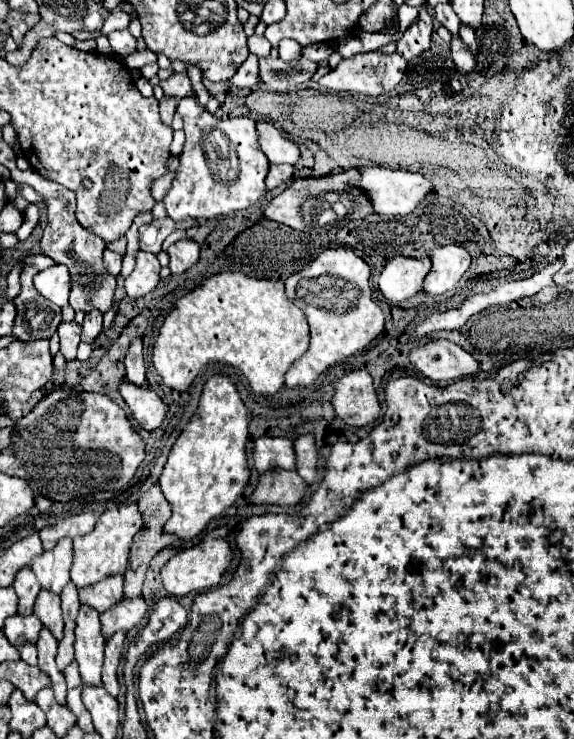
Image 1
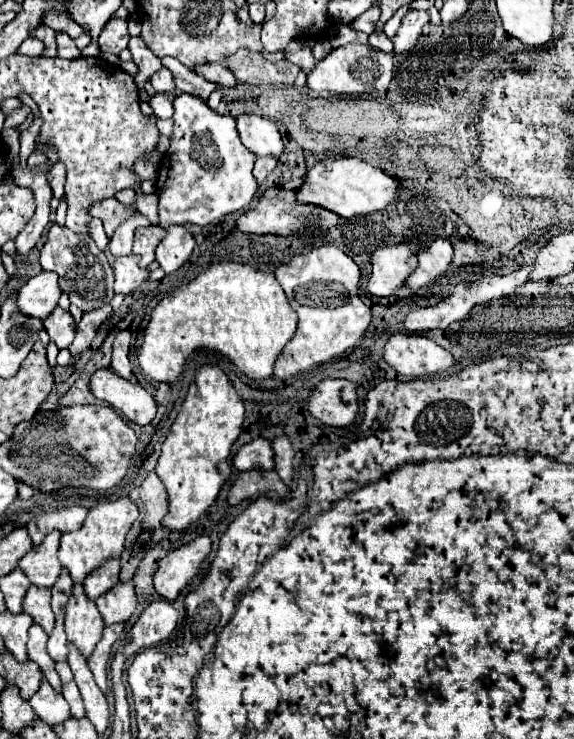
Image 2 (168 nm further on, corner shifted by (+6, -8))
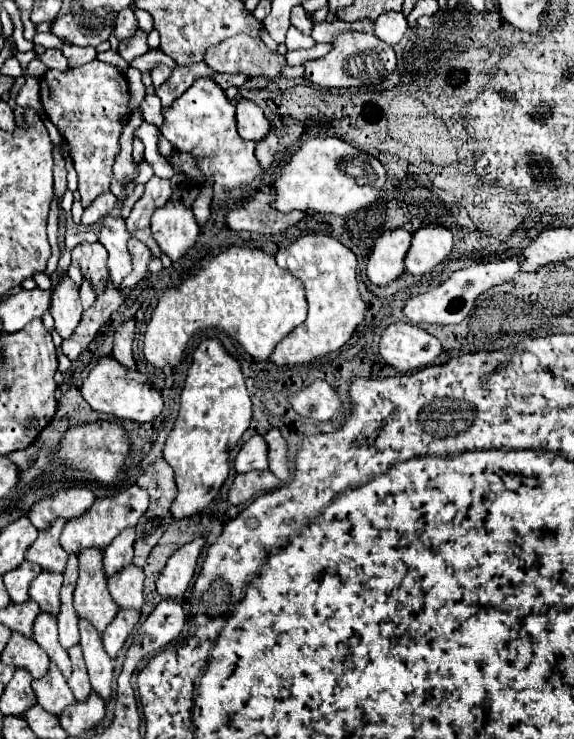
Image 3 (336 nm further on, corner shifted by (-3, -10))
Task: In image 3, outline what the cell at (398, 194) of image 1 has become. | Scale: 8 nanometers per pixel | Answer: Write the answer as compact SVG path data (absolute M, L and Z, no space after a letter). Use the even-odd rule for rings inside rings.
M315 135L301 143L301 147L287 157L281 175L273 181L275 199L273 209L305 211L305 213L333 213L347 215L373 203L383 191L387 175L383 165L369 153L329 135Z

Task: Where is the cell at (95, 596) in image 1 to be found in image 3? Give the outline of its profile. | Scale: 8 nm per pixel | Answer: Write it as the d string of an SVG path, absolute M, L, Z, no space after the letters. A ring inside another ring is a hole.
M135 527L123 529L105 549L105 575L111 577L113 573L117 573L117 569L125 567L131 563L133 559L133 543L135 543Z

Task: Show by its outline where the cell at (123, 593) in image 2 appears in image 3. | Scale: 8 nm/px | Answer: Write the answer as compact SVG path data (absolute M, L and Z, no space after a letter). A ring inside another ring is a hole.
M127 565L109 577L109 593L119 607L141 609L143 605L143 569L137 565Z

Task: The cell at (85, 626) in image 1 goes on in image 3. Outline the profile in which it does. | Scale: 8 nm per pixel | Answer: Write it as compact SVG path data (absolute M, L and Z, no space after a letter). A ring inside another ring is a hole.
M83 549L79 553L79 579L75 587L75 611L81 619L91 621L99 633L105 631L109 621L117 615L117 605L107 591L103 571L103 551Z

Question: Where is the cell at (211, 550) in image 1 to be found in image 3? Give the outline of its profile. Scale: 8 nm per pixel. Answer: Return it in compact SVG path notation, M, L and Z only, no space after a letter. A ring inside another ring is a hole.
M195 539L187 545L183 545L181 549L177 549L167 565L163 567L155 587L157 593L165 599L179 599L183 597L185 589L189 587L189 581L193 579L195 567L197 567L197 559L201 553L201 547L205 545L205 539Z

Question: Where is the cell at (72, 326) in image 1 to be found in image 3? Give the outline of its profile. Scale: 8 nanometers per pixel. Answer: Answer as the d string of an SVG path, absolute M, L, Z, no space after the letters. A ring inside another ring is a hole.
M61 275L59 283L53 287L51 295L51 315L55 319L57 333L65 339L71 337L77 321L81 321L81 301L79 301L79 287L69 275Z

